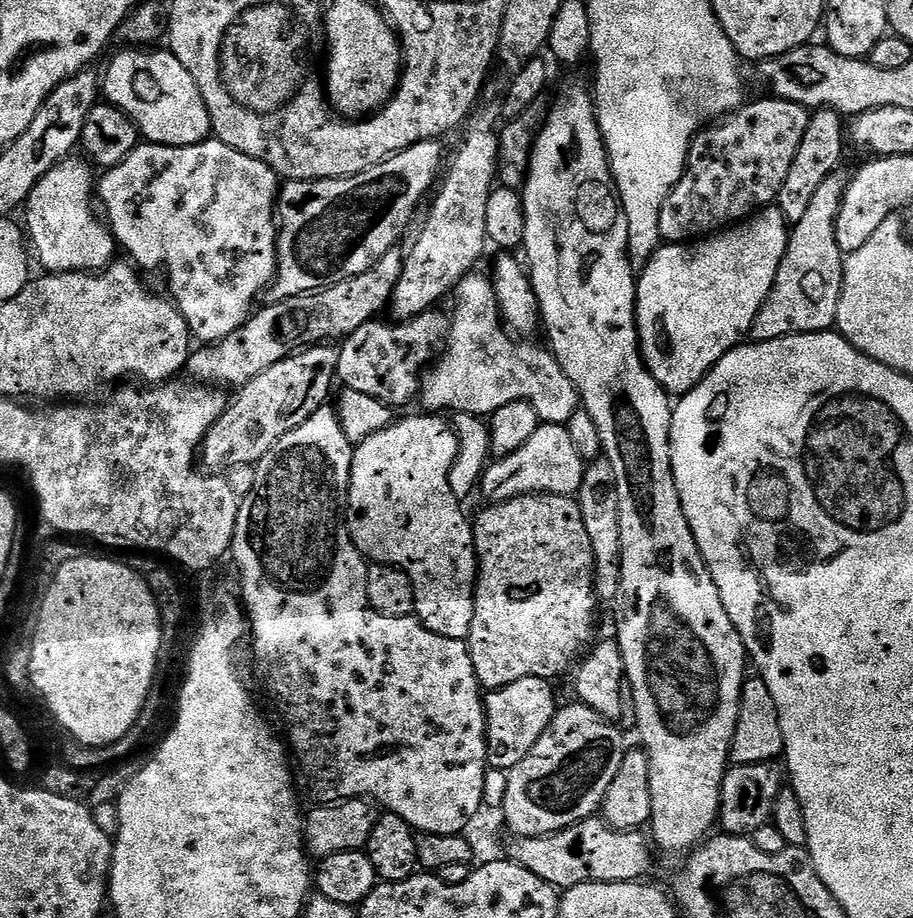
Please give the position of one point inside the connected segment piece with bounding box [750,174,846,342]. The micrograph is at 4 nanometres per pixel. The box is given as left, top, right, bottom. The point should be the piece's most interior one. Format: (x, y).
(804, 298)

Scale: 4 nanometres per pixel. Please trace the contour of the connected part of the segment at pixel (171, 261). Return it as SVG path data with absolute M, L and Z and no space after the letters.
M209 138L194 146L166 146L165 144L149 144L147 142L137 144L135 150L123 162L107 169L99 177L98 200L102 205L106 223L112 229L112 237L116 239L123 255L125 252L129 256L125 257L137 269L143 270L145 273L147 273L146 271L157 272L158 275L164 276L165 282L168 283L167 295L174 301L182 318L186 318L188 328L201 345L216 344L222 338L234 334L234 330L241 328L254 311L252 303L255 302L256 295L260 291L261 295L276 278L276 238L278 235L276 217L278 212L278 177L276 172L270 166L266 166L266 162L258 162L258 158L250 158L246 154L226 146L218 139Z

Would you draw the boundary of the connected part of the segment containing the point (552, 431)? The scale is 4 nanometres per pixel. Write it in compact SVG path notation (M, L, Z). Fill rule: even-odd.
M541 423L540 428L534 430L534 435L526 438L526 442L522 442L522 446L518 446L518 450L514 450L514 454L501 456L489 463L480 478L479 491L484 492L485 501L493 504L501 504L514 499L516 496L530 496L533 494L575 497L582 486L585 467L586 462L578 454L578 449L575 448L567 427L562 424Z

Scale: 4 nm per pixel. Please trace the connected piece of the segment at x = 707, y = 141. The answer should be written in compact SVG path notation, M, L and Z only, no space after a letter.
M767 99L756 100L753 104L745 102L715 126L696 133L682 178L674 190L670 190L658 218L660 239L664 244L687 244L703 240L706 236L739 224L741 220L747 220L762 208L776 204L782 182L786 182L786 174L790 174L790 166L794 166L794 154L798 154L798 146L802 146L810 112L789 100Z

